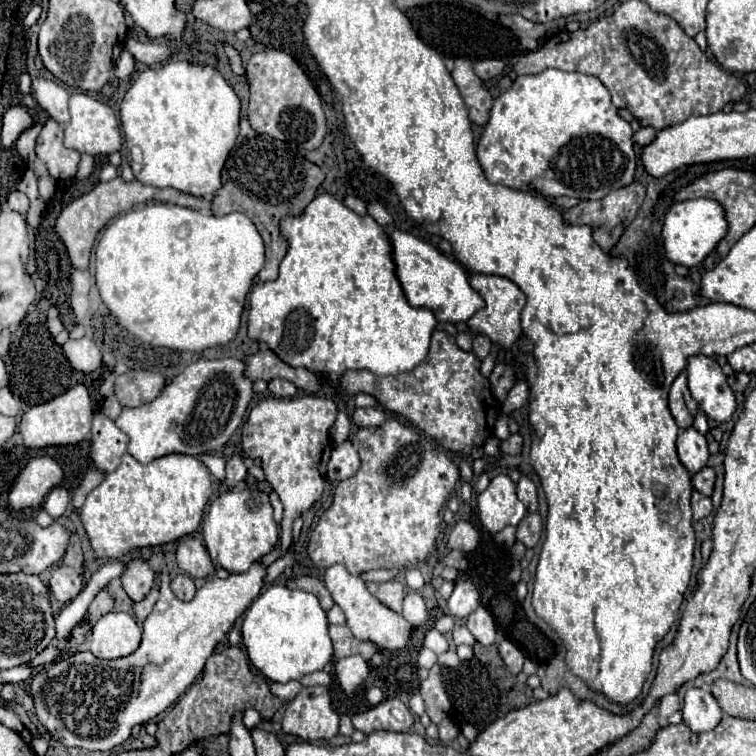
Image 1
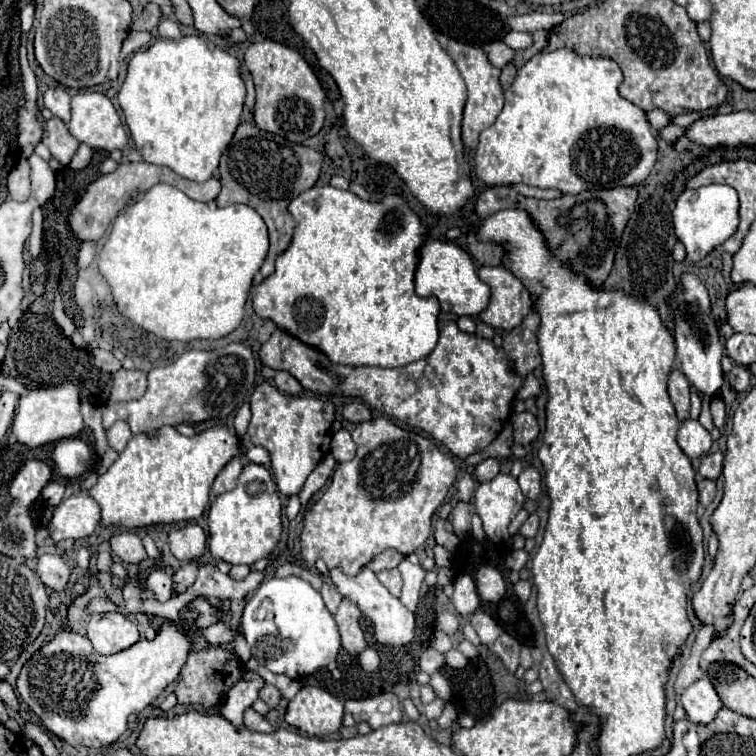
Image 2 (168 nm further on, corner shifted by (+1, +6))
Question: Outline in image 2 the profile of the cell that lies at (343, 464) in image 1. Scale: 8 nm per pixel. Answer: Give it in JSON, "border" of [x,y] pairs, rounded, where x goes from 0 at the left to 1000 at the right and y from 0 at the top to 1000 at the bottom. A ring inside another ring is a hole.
{"border":[[[456,566],[440,571],[438,601],[446,611],[462,611],[470,606],[470,585],[464,582],[464,574]]]}

